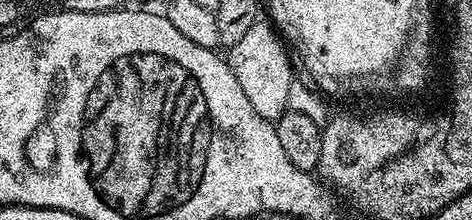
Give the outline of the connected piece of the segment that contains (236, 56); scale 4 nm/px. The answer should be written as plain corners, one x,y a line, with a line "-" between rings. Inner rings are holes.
257,21
254,25
250,25
248,32
238,41
234,41
232,47
227,48
226,62
234,77
238,77
238,85
242,85
242,93
246,93
254,113
258,113
258,117
263,119
275,121
289,110
287,97
294,76
292,76
292,59
288,56
289,48
285,40
271,22
268,22
269,24
264,22

